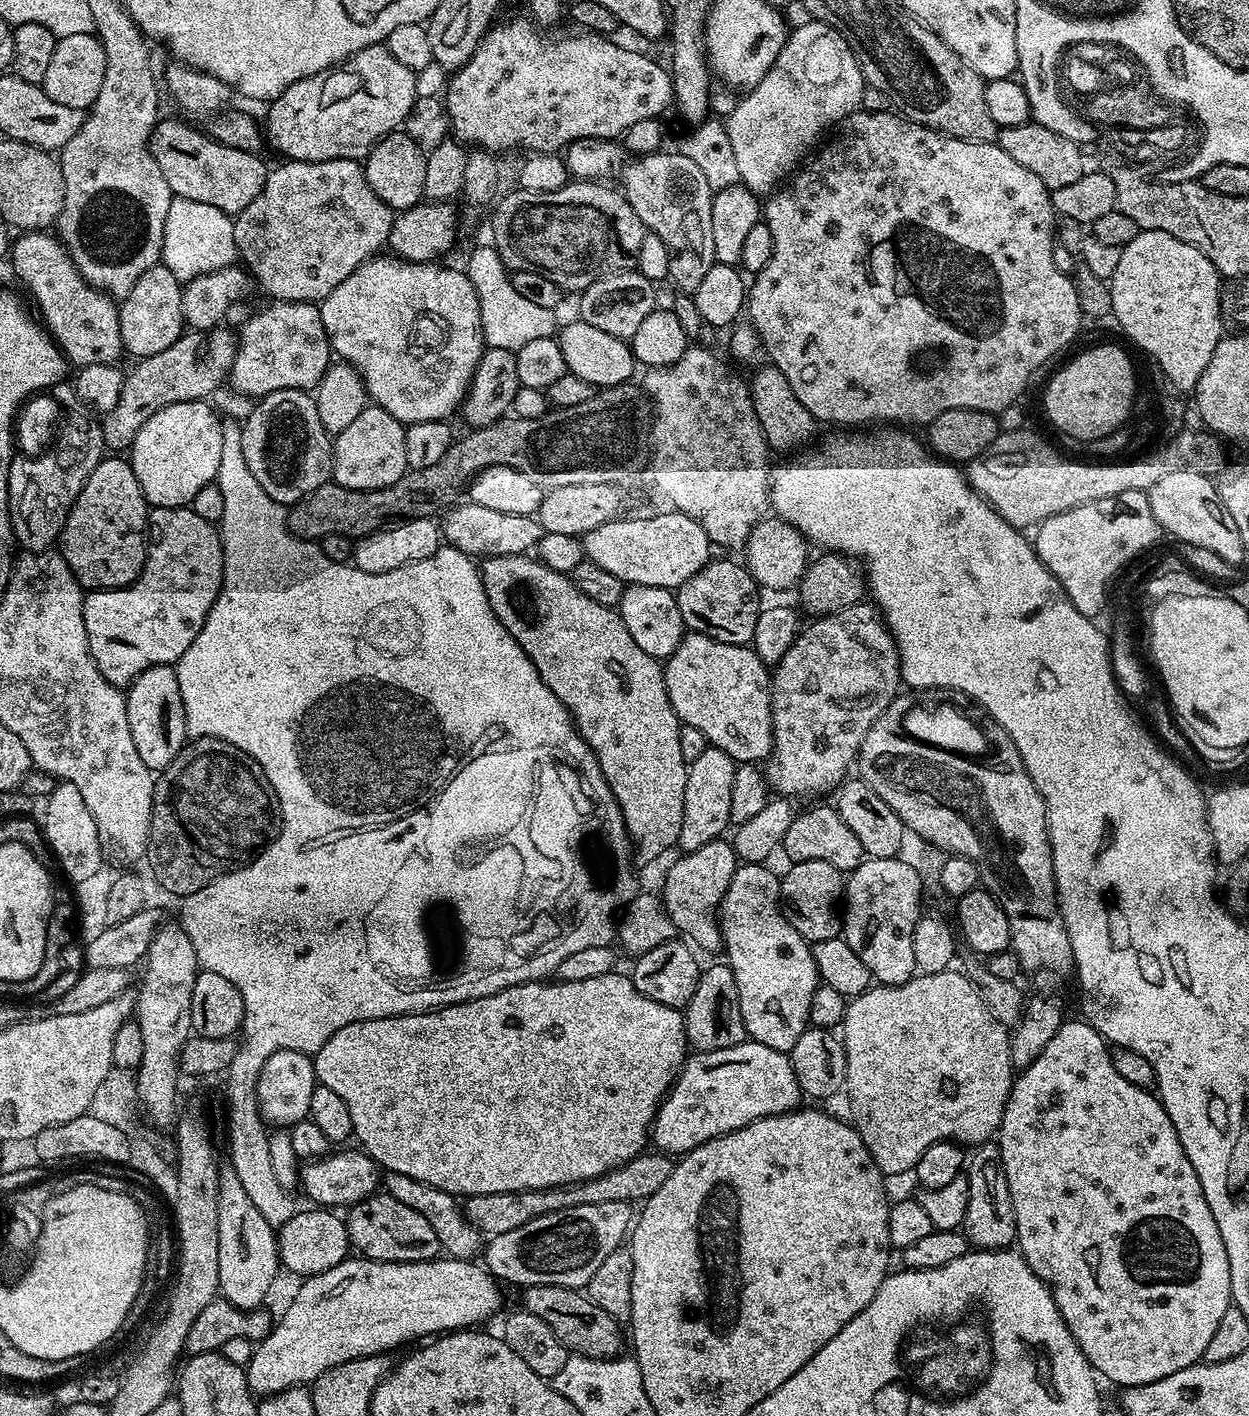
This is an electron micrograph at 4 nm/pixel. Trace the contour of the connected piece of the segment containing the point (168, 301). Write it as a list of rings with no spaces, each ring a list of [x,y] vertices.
[[[163,262],[150,266],[150,270],[146,270],[138,282],[134,282],[128,295],[123,297],[119,309],[124,352],[132,355],[132,358],[159,354],[166,350],[166,346],[174,346],[174,342],[186,331],[182,282]]]

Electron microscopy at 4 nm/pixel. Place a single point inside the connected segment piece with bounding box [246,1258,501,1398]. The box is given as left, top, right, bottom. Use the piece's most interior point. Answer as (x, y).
(362, 1307)

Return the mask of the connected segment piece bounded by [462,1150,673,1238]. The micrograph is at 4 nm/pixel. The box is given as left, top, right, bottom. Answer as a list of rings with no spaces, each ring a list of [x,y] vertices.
[[[656,1150],[650,1152],[626,1161],[615,1172],[609,1172],[606,1176],[599,1176],[597,1180],[589,1180],[583,1184],[574,1184],[563,1188],[546,1188],[543,1192],[522,1190],[521,1192],[478,1194],[477,1196],[467,1197],[463,1201],[462,1207],[468,1213],[468,1219],[472,1221],[477,1230],[484,1233],[485,1237],[491,1238],[498,1234],[506,1234],[509,1230],[518,1230],[518,1226],[526,1226],[526,1222],[534,1222],[534,1218],[542,1218],[542,1214],[565,1212],[567,1208],[574,1206],[594,1206],[598,1202],[643,1202],[654,1194],[654,1190],[658,1190],[658,1186],[662,1186],[662,1182],[666,1182],[666,1178],[670,1178],[673,1166],[673,1161],[667,1155]]]

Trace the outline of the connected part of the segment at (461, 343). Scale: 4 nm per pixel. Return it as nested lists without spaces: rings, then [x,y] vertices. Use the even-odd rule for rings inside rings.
[[[385,254],[372,257],[358,268],[353,274],[350,274],[341,285],[336,286],[330,292],[326,299],[319,305],[320,317],[322,318],[323,328],[327,332],[328,343],[332,347],[333,353],[343,361],[354,366],[361,375],[366,387],[367,395],[371,401],[379,408],[384,408],[394,418],[405,424],[417,424],[422,421],[436,421],[448,418],[455,409],[461,407],[464,396],[471,387],[473,374],[476,373],[478,362],[481,360],[481,354],[485,350],[484,334],[481,330],[481,312],[478,310],[477,292],[473,288],[467,273],[465,271],[448,270],[442,268],[439,263],[424,261],[414,263],[412,261],[402,260],[396,256],[384,256]]]

